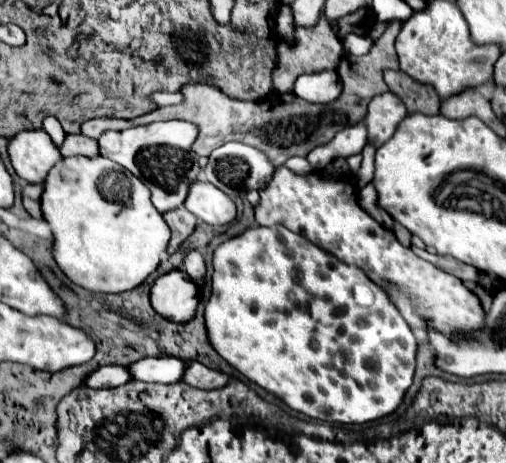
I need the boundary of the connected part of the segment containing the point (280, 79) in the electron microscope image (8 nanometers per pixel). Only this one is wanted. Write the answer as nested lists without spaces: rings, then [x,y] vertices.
[[[323,17],[315,27],[295,27],[297,45],[289,47],[285,43],[277,45],[277,67],[273,69],[273,87],[279,93],[291,93],[293,83],[303,73],[317,73],[327,69],[337,69],[341,57],[343,57],[343,43],[335,37],[335,33],[329,27],[329,21]]]

